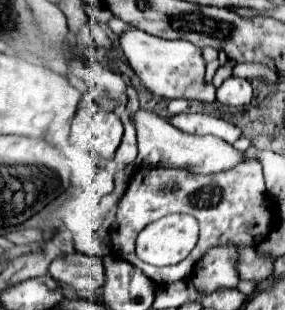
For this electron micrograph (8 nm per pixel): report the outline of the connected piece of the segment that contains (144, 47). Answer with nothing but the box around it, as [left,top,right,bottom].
[119,28,216,103]

